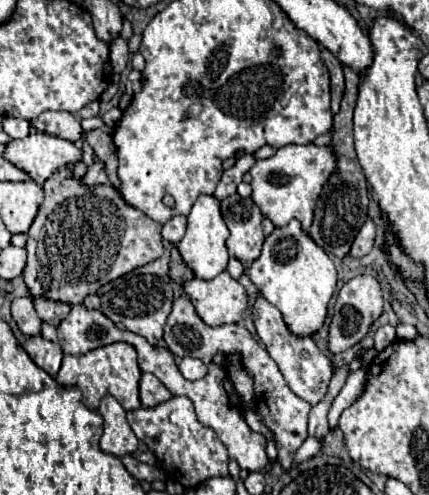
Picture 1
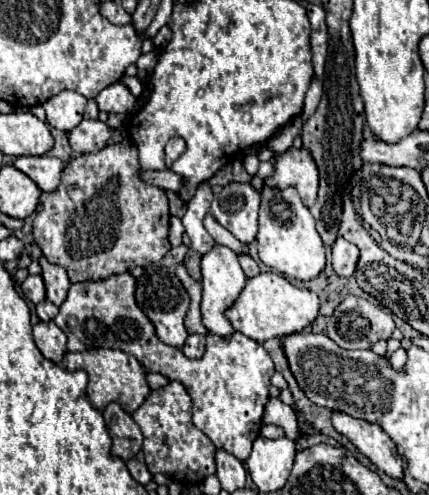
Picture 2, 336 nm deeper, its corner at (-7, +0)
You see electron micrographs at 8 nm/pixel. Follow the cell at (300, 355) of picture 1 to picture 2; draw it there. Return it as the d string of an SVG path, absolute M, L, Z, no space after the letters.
M332 412L334 428L344 434L366 458L392 478L402 478L404 462L392 444L392 438L378 426L366 420L356 420L342 412Z

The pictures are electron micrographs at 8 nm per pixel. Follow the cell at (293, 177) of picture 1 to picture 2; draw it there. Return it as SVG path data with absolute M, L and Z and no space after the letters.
M288 148L284 156L276 160L276 172L266 180L266 184L276 188L296 186L302 202L310 208L318 192L318 168L306 148Z

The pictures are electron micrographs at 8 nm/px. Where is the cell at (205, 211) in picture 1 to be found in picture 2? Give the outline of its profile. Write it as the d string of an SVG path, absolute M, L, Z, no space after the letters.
M216 244L216 248L212 248L208 254L202 256L200 268L202 268L202 302L200 302L202 324L208 330L208 334L216 334L216 336L226 340L234 334L234 328L232 328L232 324L224 312L236 302L236 298L244 290L246 276L240 268L236 252L232 252L230 248L226 248L222 244Z

